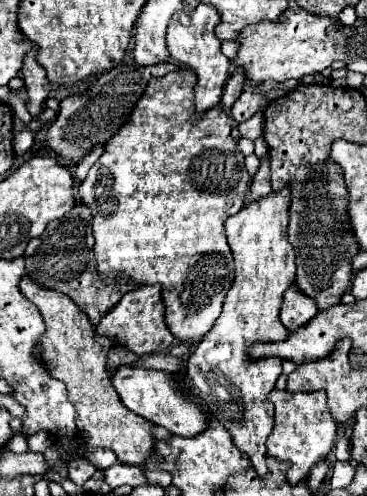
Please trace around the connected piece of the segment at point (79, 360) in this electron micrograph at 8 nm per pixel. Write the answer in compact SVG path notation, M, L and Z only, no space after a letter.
M27 277L21 279L19 287L21 293L35 303L43 315L47 331L39 349L43 349L43 359L51 377L61 379L67 385L69 401L77 409L77 429L85 445L111 449L117 455L117 461L123 465L141 467L147 459L161 459L155 451L157 439L153 437L153 423L129 411L111 385L113 373L107 371L107 353L113 345L111 339L99 337L95 333L95 325L89 323L87 315L83 315L69 297L51 293Z

